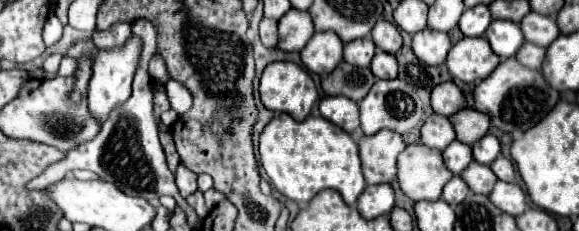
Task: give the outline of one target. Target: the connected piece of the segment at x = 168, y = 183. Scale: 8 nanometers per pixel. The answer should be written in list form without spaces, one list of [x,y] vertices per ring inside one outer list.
[[[146,22],[134,24],[134,34],[140,36],[140,40],[142,40],[142,54],[140,54],[140,64],[136,68],[136,76],[132,82],[132,96],[128,98],[128,102],[120,110],[116,110],[108,118],[106,124],[102,124],[102,128],[94,140],[88,140],[88,142],[68,150],[64,160],[48,166],[44,170],[44,174],[30,180],[26,186],[28,192],[44,190],[48,184],[64,178],[70,170],[84,168],[84,170],[98,174],[102,180],[116,184],[122,192],[126,192],[130,196],[146,198],[148,202],[156,202],[164,194],[180,198],[178,188],[174,184],[174,176],[166,166],[164,150],[162,150],[160,140],[158,140],[158,126],[156,126],[156,120],[152,116],[152,86],[150,86],[152,78],[148,74],[148,62],[152,60],[152,56],[156,52],[156,32],[152,30],[152,26],[146,28],[148,32],[140,32],[138,26],[150,26],[150,24],[146,24]]]

